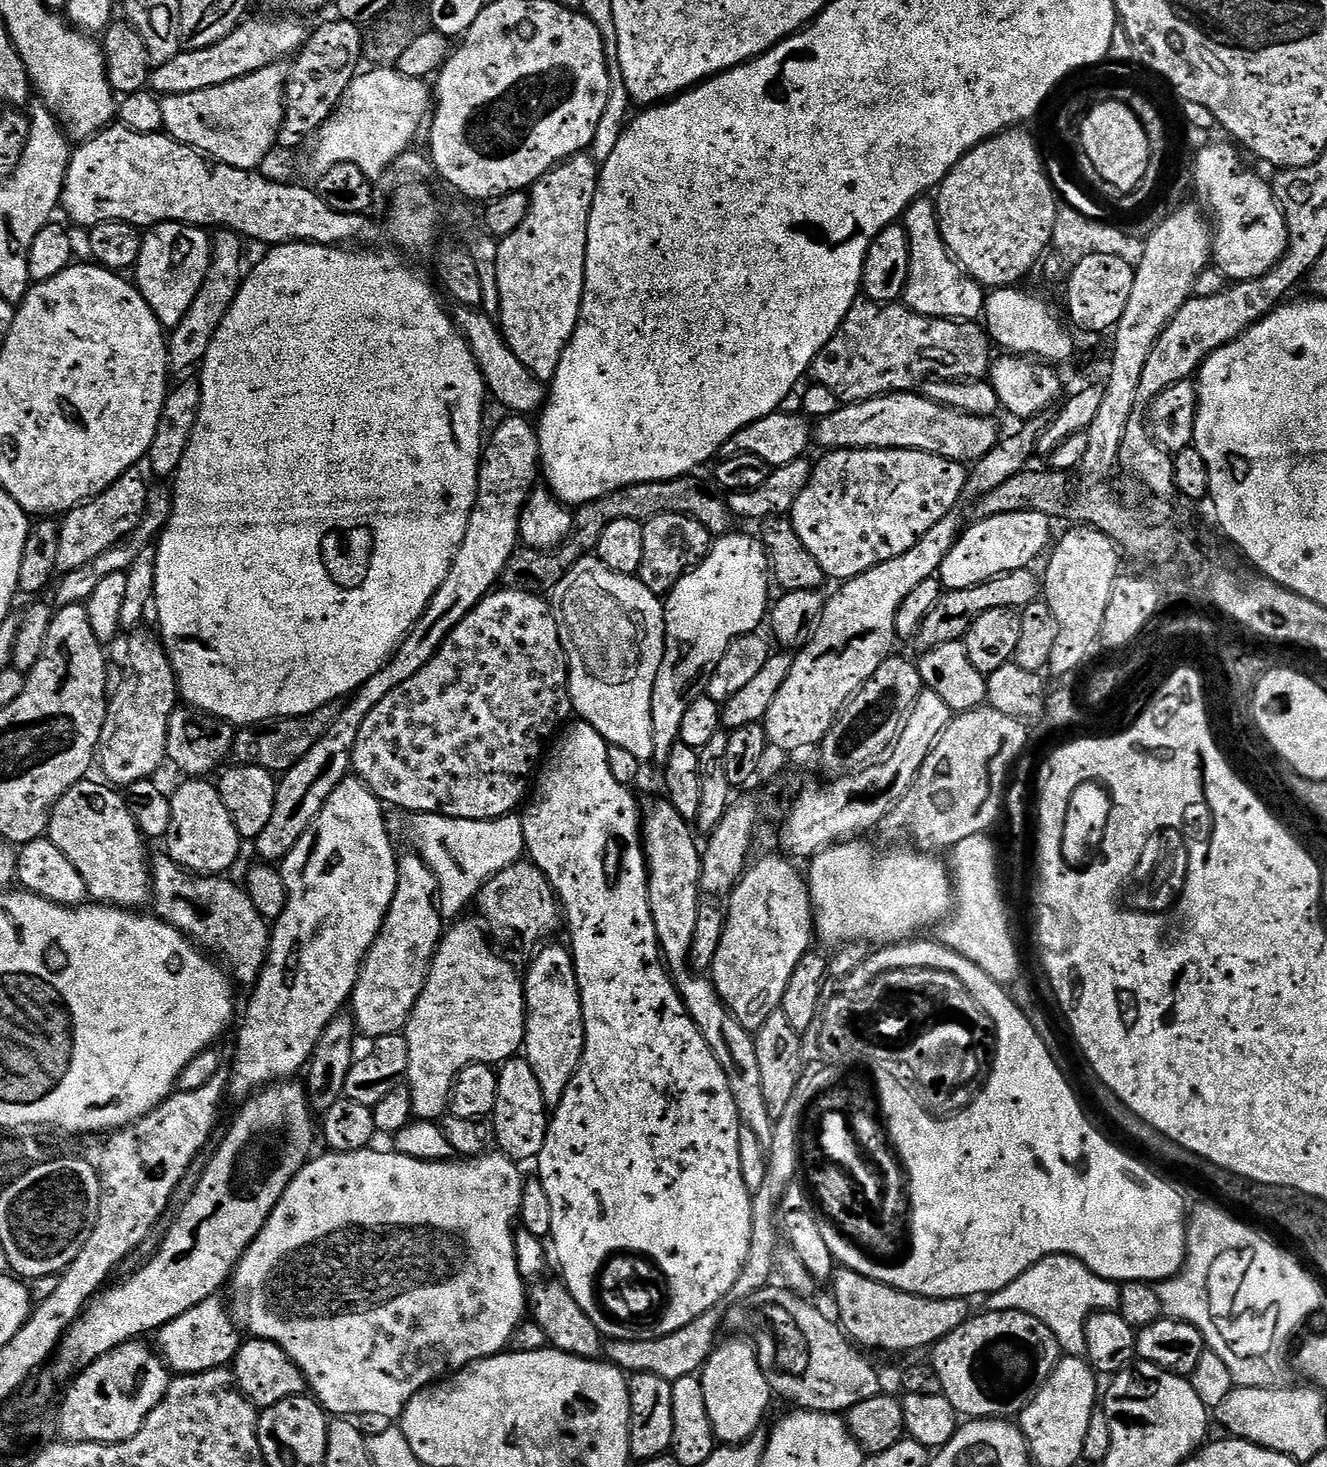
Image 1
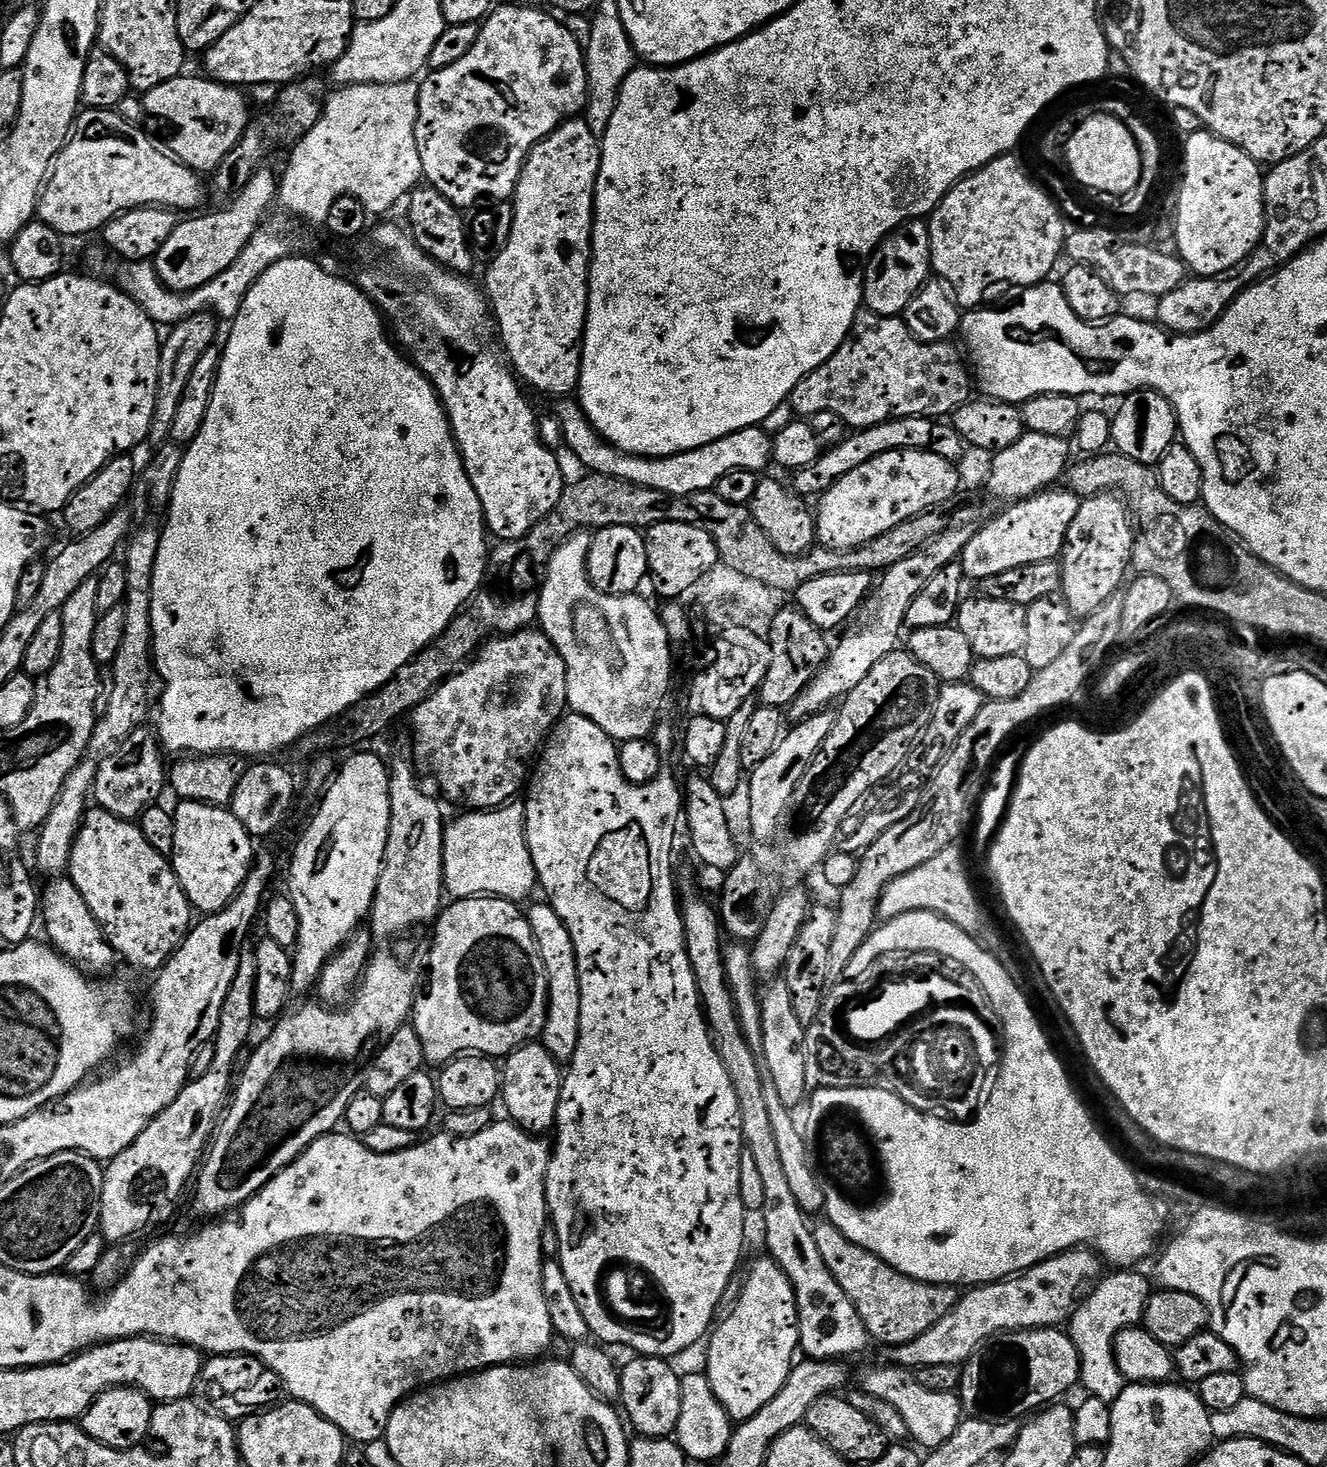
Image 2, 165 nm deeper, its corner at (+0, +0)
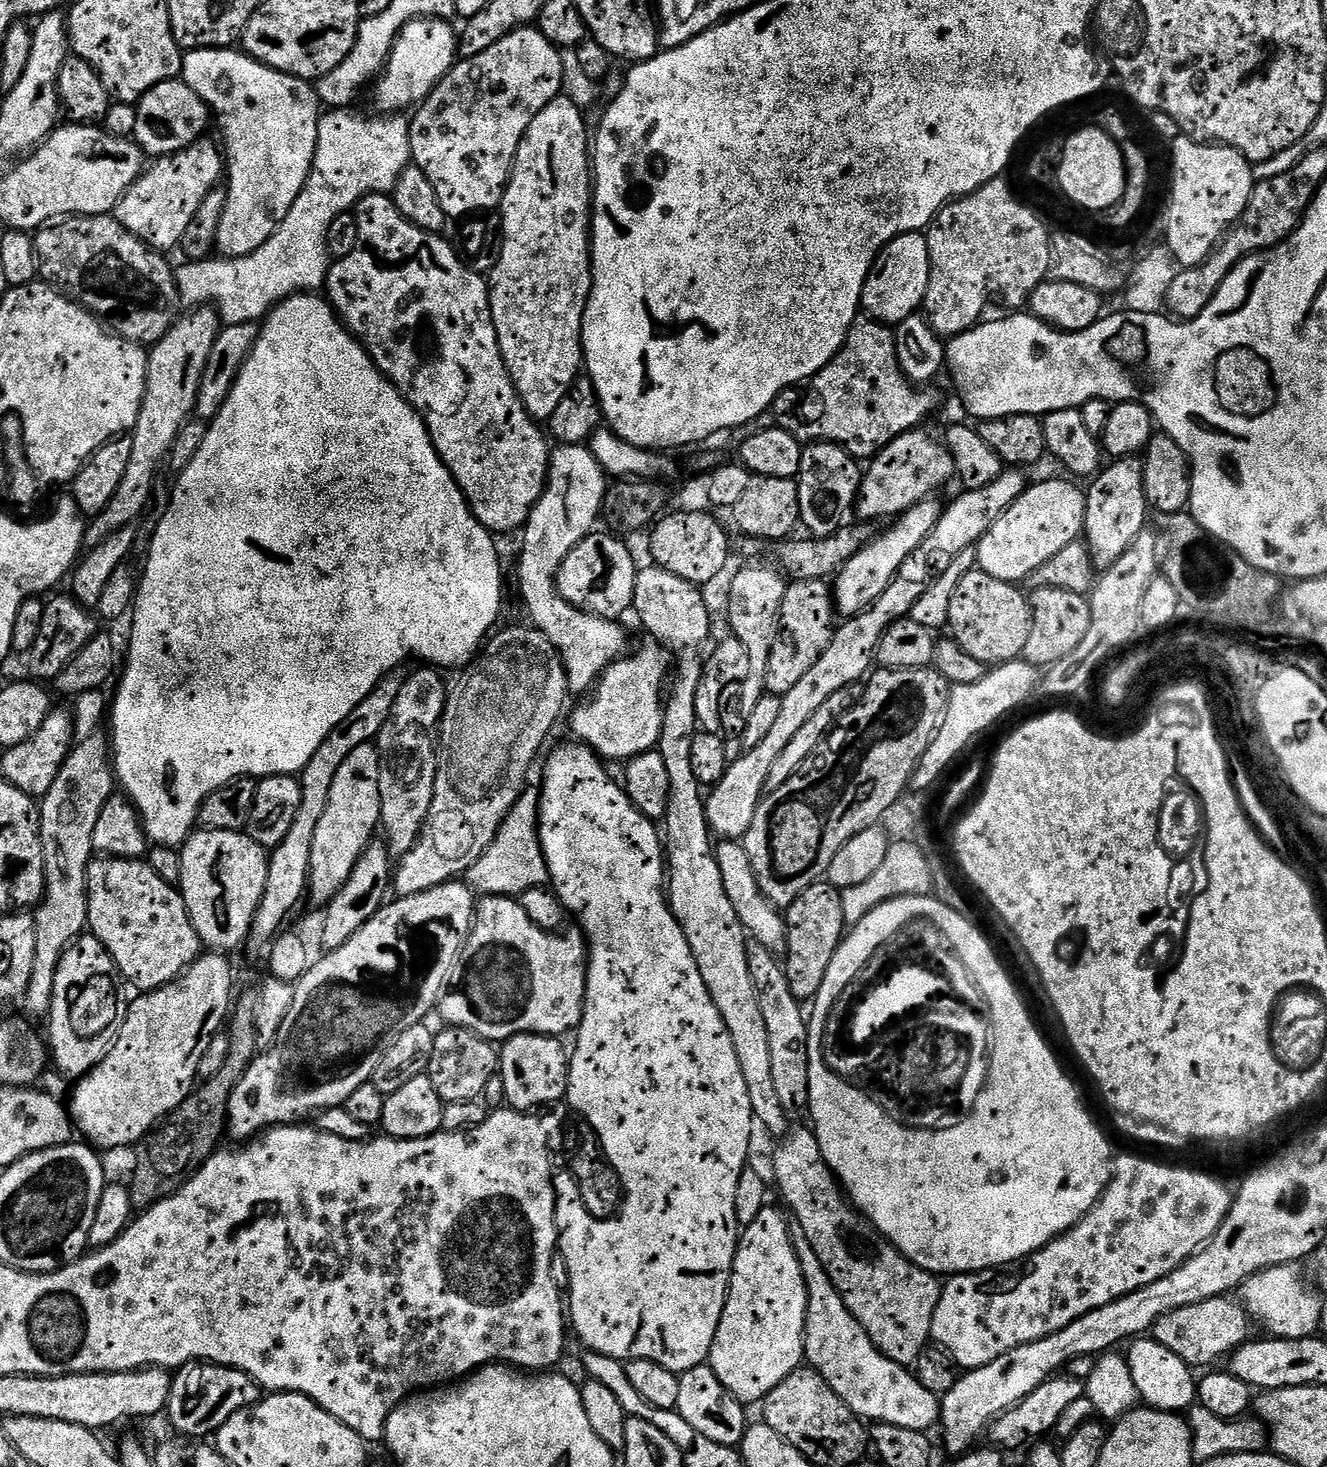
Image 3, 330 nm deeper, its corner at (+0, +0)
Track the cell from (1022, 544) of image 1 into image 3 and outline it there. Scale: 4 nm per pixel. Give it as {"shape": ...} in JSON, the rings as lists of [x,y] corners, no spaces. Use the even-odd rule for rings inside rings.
{"shape":[[[1044,480],[1041,484],[1025,487],[1024,493],[1011,504],[990,526],[990,530],[976,545],[976,563],[979,571],[990,574],[990,578],[1005,580],[1007,584],[1027,581],[1028,575],[1042,562],[1050,562],[1058,550],[1065,548],[1070,542],[1080,540],[1084,530],[1085,493],[1064,480]]]}

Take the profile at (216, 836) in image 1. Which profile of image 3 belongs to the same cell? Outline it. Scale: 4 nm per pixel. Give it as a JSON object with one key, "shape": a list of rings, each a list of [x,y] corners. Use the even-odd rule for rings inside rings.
{"shape":[[[200,828],[184,841],[179,854],[182,858],[182,874],[178,887],[186,902],[190,922],[200,936],[201,945],[208,947],[209,944],[212,947],[209,949],[220,954],[231,953],[231,948],[236,948],[239,944],[241,947],[247,941],[252,919],[258,910],[258,902],[262,902],[262,894],[266,890],[268,852],[261,844],[250,839],[247,831]]]}

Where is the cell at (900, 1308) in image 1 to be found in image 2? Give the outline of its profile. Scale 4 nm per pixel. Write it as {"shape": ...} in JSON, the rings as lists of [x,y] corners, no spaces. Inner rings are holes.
{"shape":[[[827,1222],[813,1227],[814,1242],[818,1242],[818,1250],[822,1254],[822,1262],[834,1274],[838,1286],[846,1290],[846,1298],[854,1302],[854,1310],[862,1318],[869,1337],[883,1346],[895,1346],[914,1342],[930,1326],[934,1326],[952,1307],[960,1301],[962,1295],[959,1287],[951,1284],[927,1284],[921,1280],[902,1274],[897,1268],[891,1268],[882,1258],[870,1254],[870,1250],[862,1250],[838,1226]]]}

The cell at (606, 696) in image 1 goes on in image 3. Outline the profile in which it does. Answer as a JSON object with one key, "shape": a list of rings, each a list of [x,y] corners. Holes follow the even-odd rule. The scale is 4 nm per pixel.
{"shape":[[[579,444],[553,447],[548,462],[548,483],[545,484],[542,498],[534,506],[528,523],[522,529],[524,549],[520,552],[520,596],[528,607],[529,618],[545,636],[543,639],[558,653],[558,659],[568,673],[568,690],[572,694],[584,691],[587,693],[599,680],[601,672],[605,672],[610,664],[625,655],[627,648],[624,647],[628,644],[628,636],[619,628],[621,625],[617,621],[592,616],[588,612],[578,610],[573,604],[567,604],[560,596],[560,589],[556,587],[556,575],[566,554],[570,554],[570,550],[574,550],[574,546],[578,546],[578,542],[585,540],[597,527],[596,519],[601,519],[604,494],[609,487],[609,481],[602,466],[598,466],[591,447]]]}

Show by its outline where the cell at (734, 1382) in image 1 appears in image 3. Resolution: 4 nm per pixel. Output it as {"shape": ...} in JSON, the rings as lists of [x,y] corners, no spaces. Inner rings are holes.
{"shape":[[[766,1206],[753,1224],[740,1233],[740,1247],[736,1249],[732,1281],[728,1283],[728,1297],[714,1334],[707,1363],[718,1374],[718,1382],[745,1405],[763,1401],[764,1397],[782,1382],[804,1360],[804,1323],[806,1322],[806,1282],[802,1278],[802,1266],[792,1245],[790,1220],[783,1211]]]}

